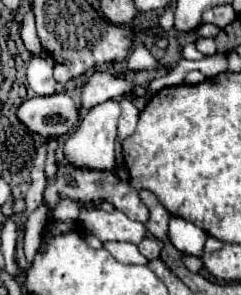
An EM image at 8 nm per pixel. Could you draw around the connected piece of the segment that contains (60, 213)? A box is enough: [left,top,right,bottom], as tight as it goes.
[54,200,80,222]

